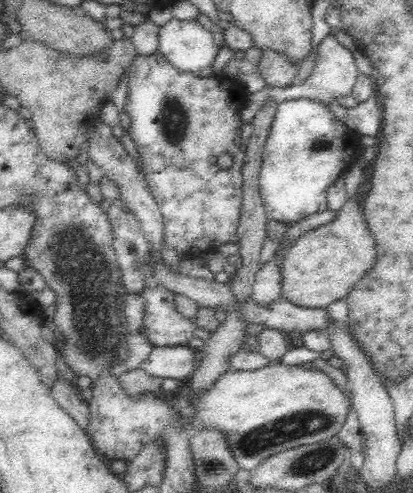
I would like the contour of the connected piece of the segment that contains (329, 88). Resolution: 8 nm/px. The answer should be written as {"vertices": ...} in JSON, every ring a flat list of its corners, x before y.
{"vertices":[[327,35,320,43,315,65,310,76,303,83,293,83,286,87,271,87,267,85,260,91,252,94,247,93,246,105,241,110,243,124,251,122,257,112,267,103,280,105,280,103,290,101,290,99,314,99,324,103,324,105,330,105,330,103,336,103,335,98,339,96,351,95,359,74,352,55,350,49,346,49,346,47,338,43,335,35]]}

